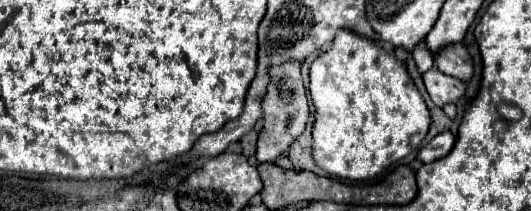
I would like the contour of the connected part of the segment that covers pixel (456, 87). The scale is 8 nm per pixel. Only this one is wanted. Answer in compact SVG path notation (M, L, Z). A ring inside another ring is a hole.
M431 67L423 75L423 83L429 91L431 101L437 107L443 107L447 103L457 103L465 95L465 83L455 79L455 77L449 77L449 75L441 73L437 67Z

